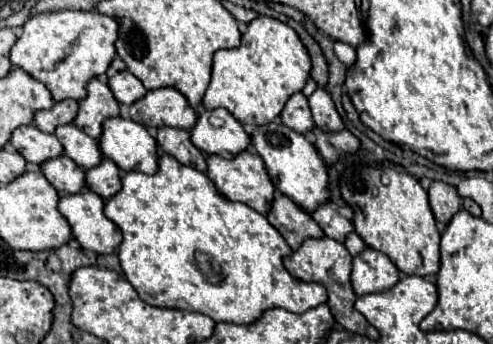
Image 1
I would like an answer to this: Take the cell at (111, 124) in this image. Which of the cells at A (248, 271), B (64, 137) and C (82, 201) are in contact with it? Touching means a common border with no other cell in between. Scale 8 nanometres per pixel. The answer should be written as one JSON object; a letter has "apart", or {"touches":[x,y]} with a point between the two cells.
{"A":{"touches":[145,172]},"B":{"touches":[99,148]},"C":"apart"}

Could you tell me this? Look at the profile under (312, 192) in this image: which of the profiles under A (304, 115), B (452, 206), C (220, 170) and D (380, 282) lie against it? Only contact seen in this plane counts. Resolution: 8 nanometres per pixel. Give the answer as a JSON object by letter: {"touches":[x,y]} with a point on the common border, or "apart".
{"A":{"touches":[291,128]},"B":"apart","C":{"touches":[265,167]},"D":"apart"}

